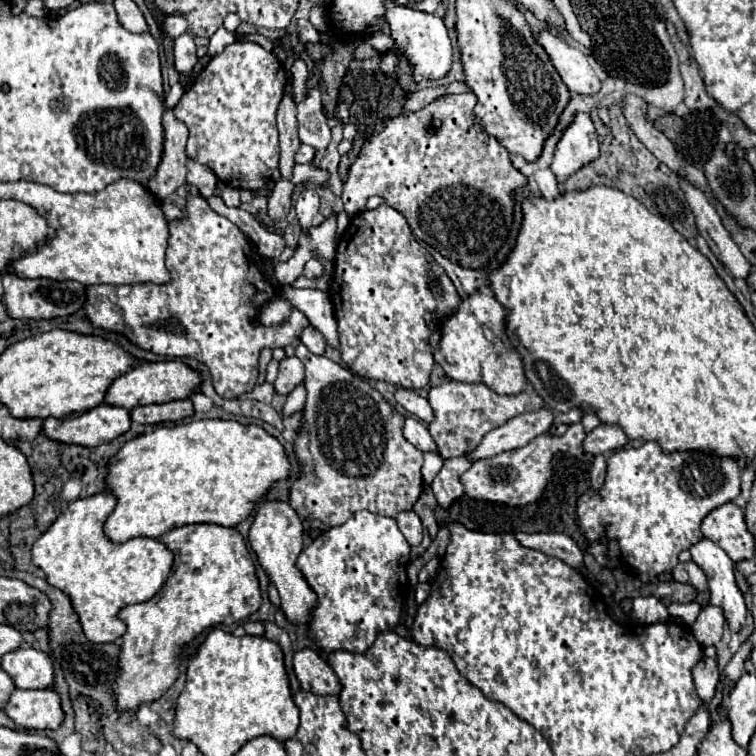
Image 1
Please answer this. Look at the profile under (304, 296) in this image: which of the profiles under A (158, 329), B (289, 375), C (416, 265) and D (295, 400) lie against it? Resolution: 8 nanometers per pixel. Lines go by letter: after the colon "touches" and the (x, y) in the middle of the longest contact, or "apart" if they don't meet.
A: touches (302, 314)
B: apart
C: touches (334, 318)
D: apart

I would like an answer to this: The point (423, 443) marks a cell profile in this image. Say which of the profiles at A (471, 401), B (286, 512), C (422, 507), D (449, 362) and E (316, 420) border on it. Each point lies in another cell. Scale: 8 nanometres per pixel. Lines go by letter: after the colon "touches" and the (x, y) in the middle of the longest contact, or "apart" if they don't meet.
A: touches (432, 437)
B: apart
C: apart
D: apart
E: touches (406, 438)

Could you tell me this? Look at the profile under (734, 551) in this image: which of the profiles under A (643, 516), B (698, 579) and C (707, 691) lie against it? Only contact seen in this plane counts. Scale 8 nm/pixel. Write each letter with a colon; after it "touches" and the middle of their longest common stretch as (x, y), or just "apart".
A: touches (709, 513)
B: apart
C: apart

